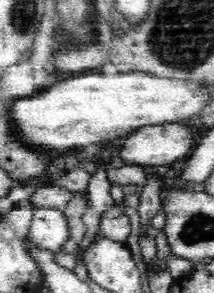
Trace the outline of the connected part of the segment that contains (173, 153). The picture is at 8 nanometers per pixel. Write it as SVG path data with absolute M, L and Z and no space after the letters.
M178 124L142 127L121 145L125 164L139 166L167 165L184 157L194 141L191 128Z

